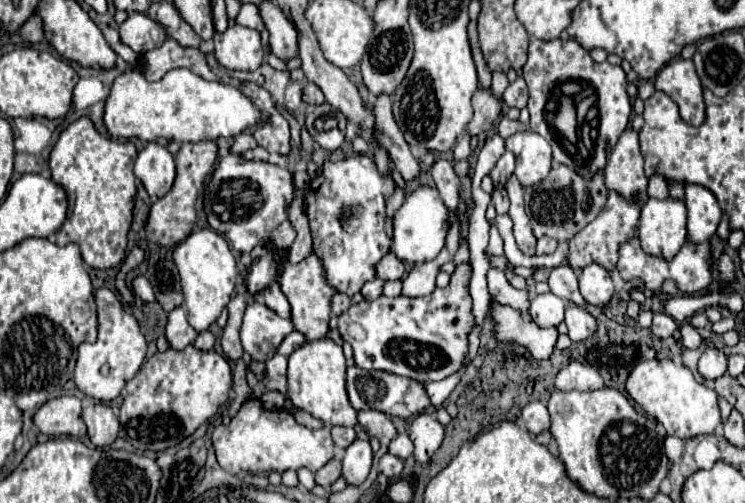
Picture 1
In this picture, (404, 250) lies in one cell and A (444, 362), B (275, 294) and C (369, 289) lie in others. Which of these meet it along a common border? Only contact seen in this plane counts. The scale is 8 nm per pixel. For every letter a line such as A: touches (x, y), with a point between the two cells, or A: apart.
A: apart
B: apart
C: apart

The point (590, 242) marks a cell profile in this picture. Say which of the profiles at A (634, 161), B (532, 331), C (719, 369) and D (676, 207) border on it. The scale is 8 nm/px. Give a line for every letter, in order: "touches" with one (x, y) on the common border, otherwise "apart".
A: touches (624, 196)
B: apart
C: apart
D: touches (638, 218)

